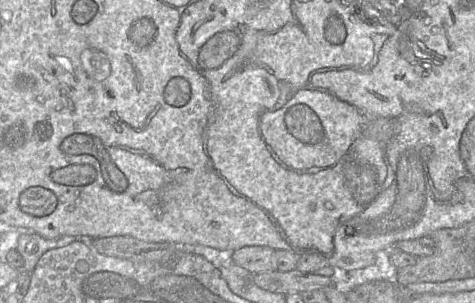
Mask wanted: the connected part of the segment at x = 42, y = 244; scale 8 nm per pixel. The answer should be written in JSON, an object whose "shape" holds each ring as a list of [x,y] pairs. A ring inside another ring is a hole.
{"shape":[[[22,234],[18,238],[16,251],[24,260],[23,269],[32,274],[40,257],[49,249],[64,247],[74,241],[90,242],[90,237],[62,236],[55,239],[45,239],[38,234]]]}

